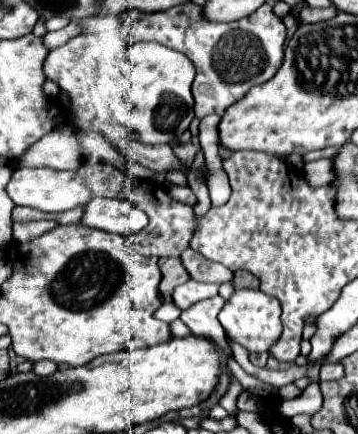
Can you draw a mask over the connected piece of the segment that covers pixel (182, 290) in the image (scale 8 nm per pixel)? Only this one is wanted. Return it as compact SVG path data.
M186 281L182 283L180 287L174 289L172 293L172 299L174 303L180 307L180 309L186 309L188 305L200 301L200 299L208 299L208 297L214 297L218 293L218 283L200 283L200 281Z

